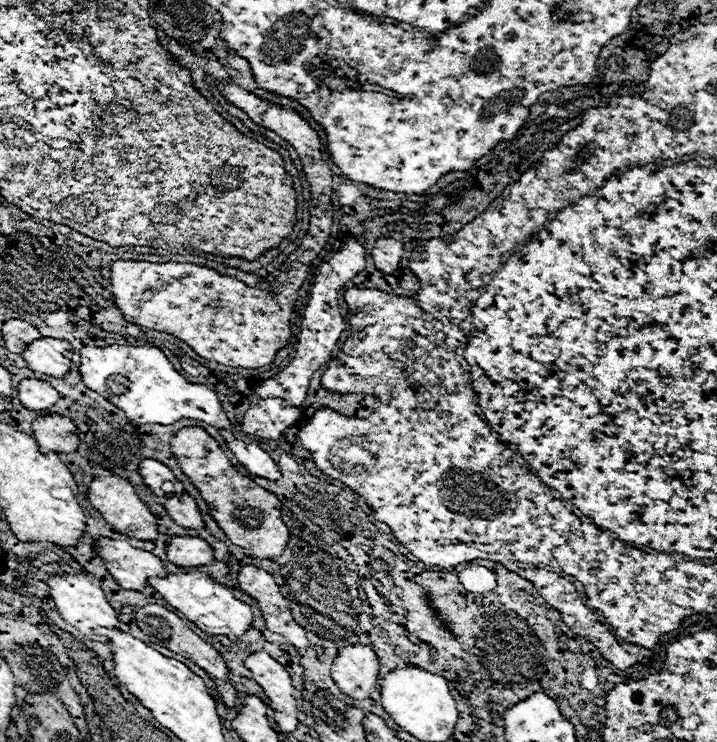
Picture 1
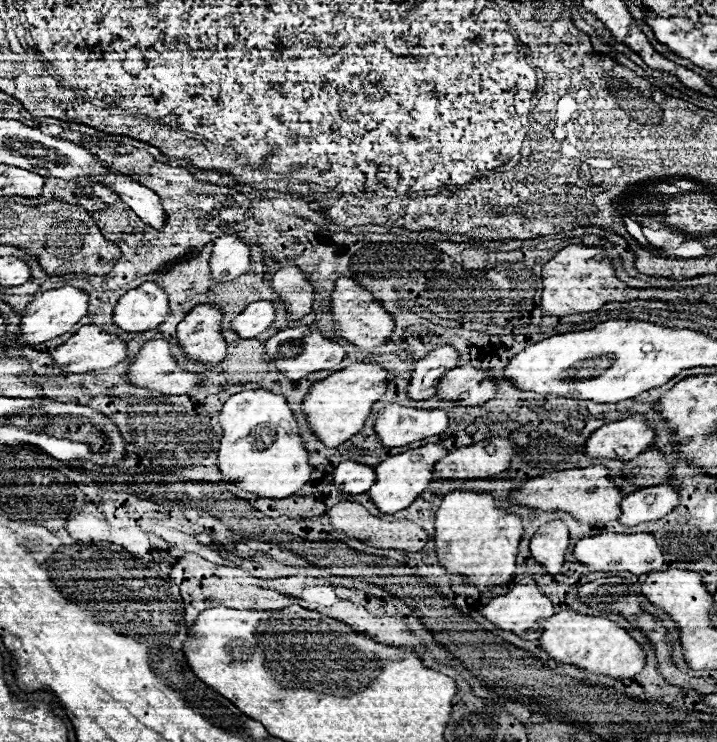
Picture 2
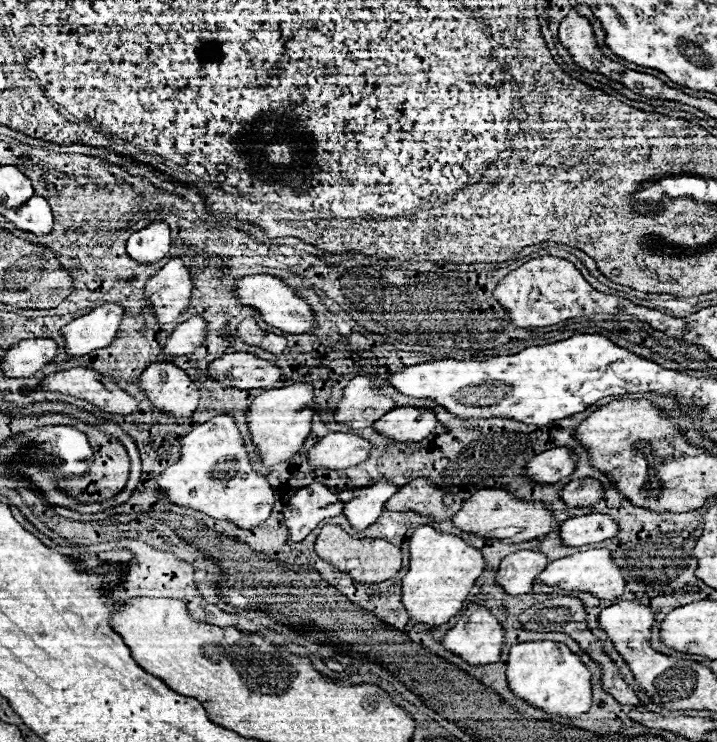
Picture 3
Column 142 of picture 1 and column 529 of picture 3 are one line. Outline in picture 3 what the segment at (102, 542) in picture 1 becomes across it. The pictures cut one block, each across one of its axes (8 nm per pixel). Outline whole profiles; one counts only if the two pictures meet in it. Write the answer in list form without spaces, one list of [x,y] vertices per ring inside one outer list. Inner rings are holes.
[[[520,550],[508,554],[496,570],[496,584],[510,596],[526,594],[530,592],[534,578],[546,568],[546,564],[548,560],[542,552]]]

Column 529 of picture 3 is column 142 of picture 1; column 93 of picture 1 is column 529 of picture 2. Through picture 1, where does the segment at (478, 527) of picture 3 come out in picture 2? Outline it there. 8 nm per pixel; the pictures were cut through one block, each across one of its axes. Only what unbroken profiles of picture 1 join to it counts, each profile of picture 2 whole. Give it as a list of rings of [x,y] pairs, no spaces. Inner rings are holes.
[[[588,466],[588,468],[572,468],[572,470],[560,470],[560,472],[536,476],[528,480],[524,486],[520,486],[514,494],[510,494],[508,500],[544,512],[564,510],[584,524],[598,524],[598,522],[604,524],[620,518],[620,500],[624,500],[624,496],[626,496],[624,490],[614,486],[614,480],[608,476],[606,466]]]

